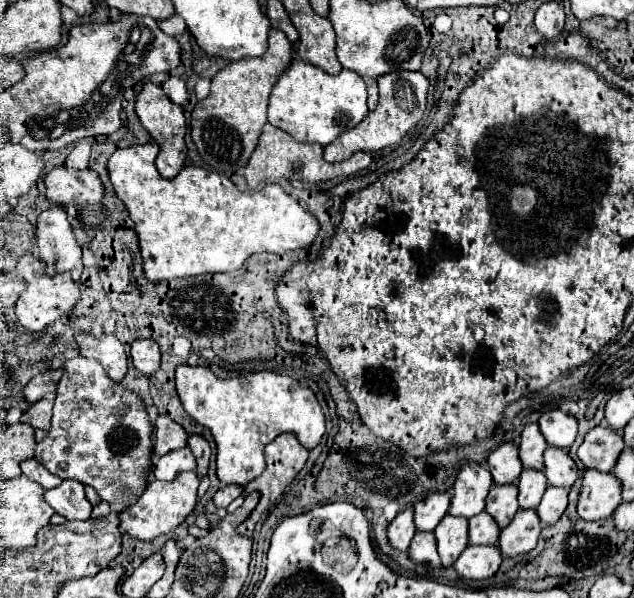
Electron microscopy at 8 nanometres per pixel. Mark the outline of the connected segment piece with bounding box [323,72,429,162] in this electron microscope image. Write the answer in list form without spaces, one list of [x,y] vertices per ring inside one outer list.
[[[389,72],[377,78],[377,86],[379,86],[379,102],[375,110],[371,110],[355,128],[343,132],[323,148],[327,162],[347,160],[359,150],[373,152],[399,144],[401,138],[407,134],[407,130],[413,128],[425,114],[429,80],[421,72]]]

